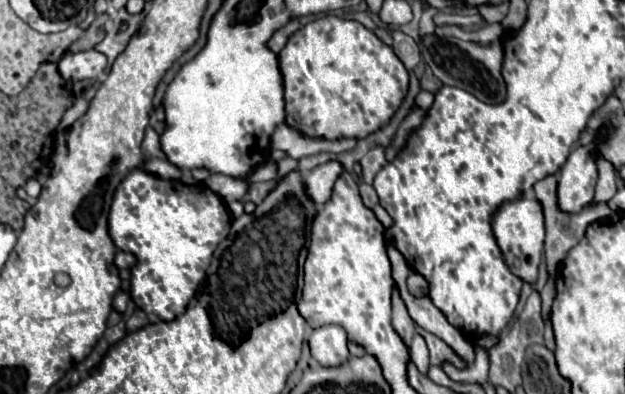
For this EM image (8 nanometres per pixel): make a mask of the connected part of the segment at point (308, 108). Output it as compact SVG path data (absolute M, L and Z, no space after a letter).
M318 18L292 34L278 58L286 76L286 124L304 136L366 138L390 122L408 94L410 74L402 60L356 20Z

